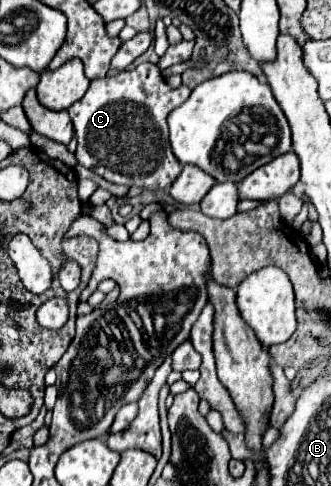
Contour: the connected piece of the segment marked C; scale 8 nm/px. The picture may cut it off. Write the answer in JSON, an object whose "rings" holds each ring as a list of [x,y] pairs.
{"rings":[[[149,62],[139,64],[133,70],[123,70],[119,74],[93,80],[85,96],[69,108],[69,116],[73,120],[77,136],[77,152],[75,152],[77,162],[113,184],[121,184],[127,188],[137,186],[145,190],[167,190],[181,174],[181,164],[173,158],[165,120],[169,112],[179,104],[183,104],[189,94],[191,90],[185,84],[175,90],[169,88],[159,68]]]}

